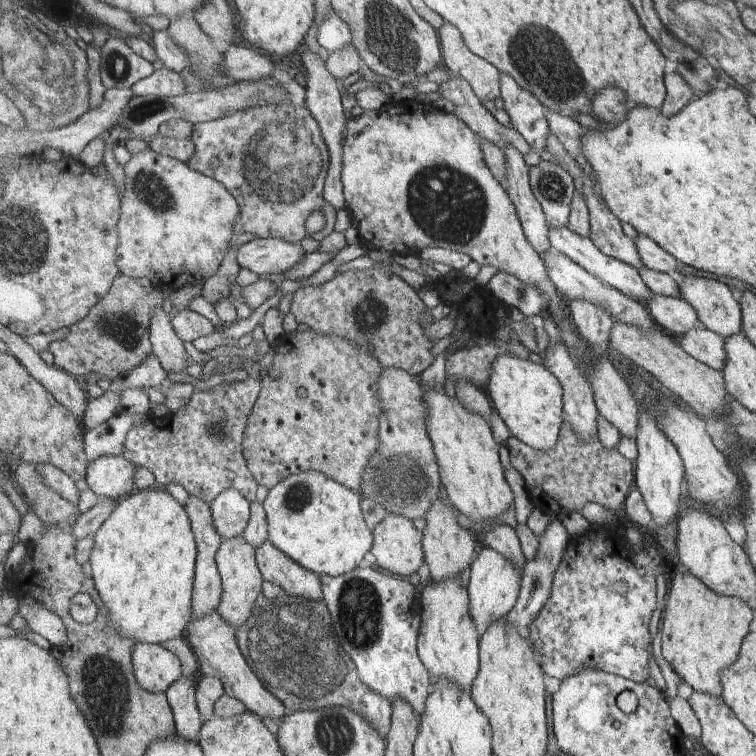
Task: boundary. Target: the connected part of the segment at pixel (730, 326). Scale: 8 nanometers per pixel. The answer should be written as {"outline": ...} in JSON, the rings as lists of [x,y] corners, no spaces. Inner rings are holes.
{"outline":[[[683,275],[683,280],[677,286],[680,298],[692,305],[698,322],[707,330],[723,338],[741,332],[742,320],[739,303],[733,300],[733,296],[725,284],[711,278],[703,278],[703,276]]]}

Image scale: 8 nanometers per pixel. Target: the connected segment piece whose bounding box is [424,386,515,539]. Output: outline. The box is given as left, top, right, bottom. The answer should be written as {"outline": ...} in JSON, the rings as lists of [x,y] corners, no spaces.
{"outline":[[[443,386],[438,389],[425,388],[424,399],[428,406],[428,431],[434,442],[448,500],[471,519],[470,530],[477,531],[479,538],[483,539],[489,529],[498,525],[485,526],[483,522],[501,516],[515,502],[513,490],[505,480],[505,470],[499,456],[500,444],[494,436],[492,425],[482,414],[465,408],[457,397],[449,396]]]}

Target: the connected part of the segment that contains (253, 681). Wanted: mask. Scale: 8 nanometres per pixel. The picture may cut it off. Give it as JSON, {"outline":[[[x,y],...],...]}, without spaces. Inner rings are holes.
{"outline":[[[218,608],[204,617],[191,619],[186,635],[198,658],[201,675],[217,677],[224,682],[226,694],[238,698],[249,711],[256,712],[261,718],[272,718],[281,723],[287,714],[286,706],[261,682],[258,674],[241,652],[236,628],[218,611]]]}

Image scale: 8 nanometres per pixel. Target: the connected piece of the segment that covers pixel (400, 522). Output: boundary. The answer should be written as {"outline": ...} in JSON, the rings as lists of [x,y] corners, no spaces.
{"outline":[[[393,513],[385,518],[383,522],[380,522],[373,529],[373,532],[374,543],[371,552],[376,558],[375,565],[379,568],[398,576],[409,576],[409,574],[417,572],[423,566],[423,562],[426,562],[423,532],[415,528],[415,524],[411,522],[409,517]]]}

